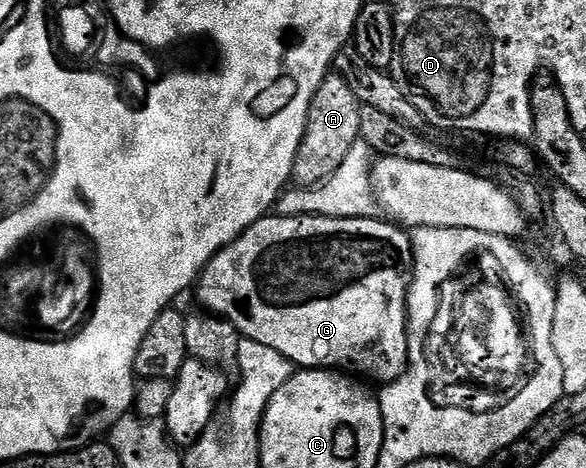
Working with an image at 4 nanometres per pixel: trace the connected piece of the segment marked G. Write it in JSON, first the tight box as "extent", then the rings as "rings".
{"extent":[197,214,415,386],"rings":[[[268,214],[243,231],[232,244],[225,246],[199,273],[197,289],[199,300],[206,311],[222,316],[239,332],[240,337],[261,342],[273,352],[281,354],[292,365],[304,368],[346,370],[360,377],[368,376],[379,386],[386,386],[399,379],[407,368],[407,291],[411,288],[415,254],[413,240],[402,227],[380,218],[340,218],[337,216],[276,216]]]}

